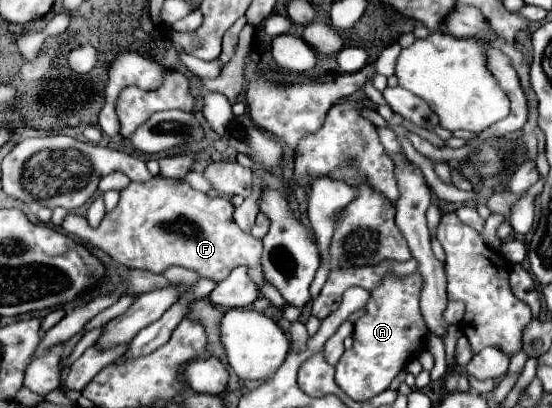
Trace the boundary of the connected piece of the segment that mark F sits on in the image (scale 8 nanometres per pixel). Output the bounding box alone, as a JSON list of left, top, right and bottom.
[62,175,264,287]

